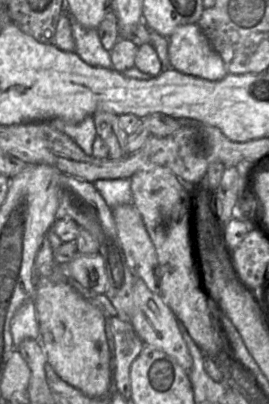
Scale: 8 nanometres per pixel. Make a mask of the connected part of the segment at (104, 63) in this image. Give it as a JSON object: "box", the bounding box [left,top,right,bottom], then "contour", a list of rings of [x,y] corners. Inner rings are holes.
{"box":[70,16,112,69],"contour":[[[70,16],[75,52],[84,62],[94,67],[112,69],[109,51],[99,39],[97,29],[87,28]]]}

